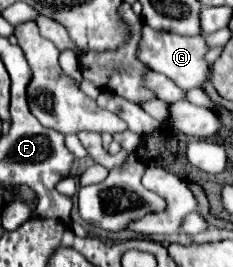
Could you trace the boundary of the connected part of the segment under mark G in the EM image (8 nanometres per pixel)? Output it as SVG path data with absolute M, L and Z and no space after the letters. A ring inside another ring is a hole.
M146 24L142 26L140 44L138 44L138 50L136 50L136 58L144 66L166 74L182 90L200 88L202 82L208 82L210 64L206 64L202 60L204 54L206 54L206 44L200 36L180 36L180 34L174 34L174 32L158 32L158 30L154 30Z

